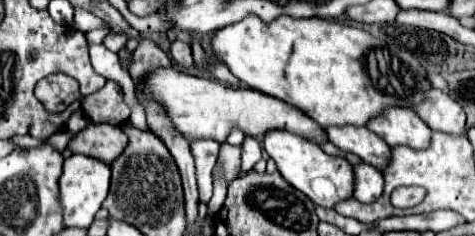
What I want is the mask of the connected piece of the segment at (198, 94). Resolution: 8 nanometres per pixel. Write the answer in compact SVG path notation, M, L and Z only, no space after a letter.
M173 66L151 70L137 86L135 96L139 104L145 104L145 102L159 104L161 112L165 112L165 116L173 122L175 130L189 142L203 140L203 138L225 142L233 126L239 126L243 134L253 134L253 136L259 136L259 134L263 136L269 130L285 128L317 144L327 140L325 130L317 126L317 122L313 122L311 118L305 118L301 110L293 110L293 106L285 106L285 102L277 102L277 98L265 98L265 94L257 94L255 90L249 90L249 88L223 86L217 80L191 76Z

